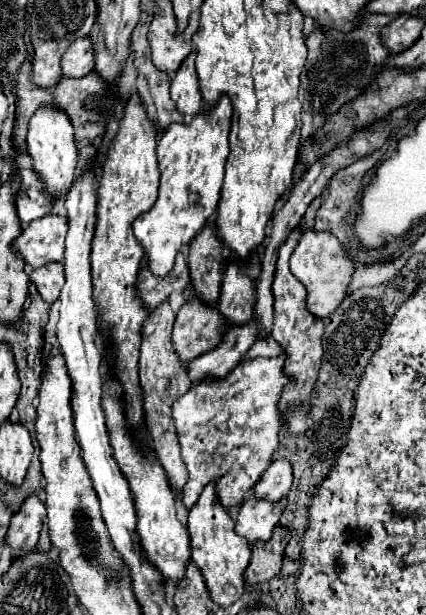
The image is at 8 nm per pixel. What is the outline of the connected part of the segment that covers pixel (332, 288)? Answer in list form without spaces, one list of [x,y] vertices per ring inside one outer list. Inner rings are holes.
[[[305,230],[291,254],[291,272],[307,290],[305,306],[309,308],[309,312],[313,312],[313,316],[317,318],[327,318],[343,302],[347,284],[351,282],[355,266],[347,250],[337,242],[333,234]]]

